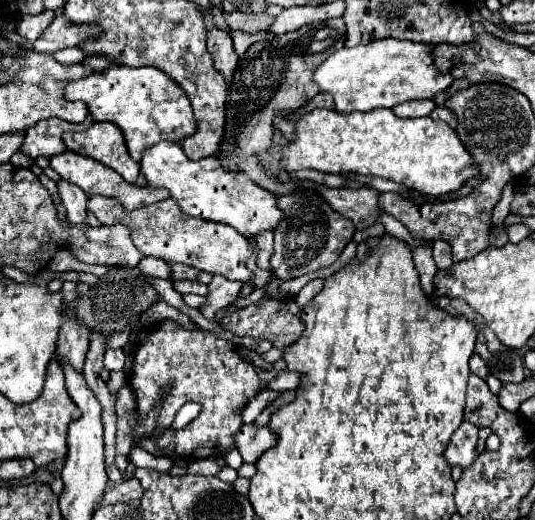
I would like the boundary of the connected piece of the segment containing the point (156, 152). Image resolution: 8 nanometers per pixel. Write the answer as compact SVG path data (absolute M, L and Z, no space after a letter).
M163 141L143 151L141 173L145 175L149 187L167 189L179 203L183 215L231 225L245 237L257 235L265 229L273 229L283 219L283 213L275 205L277 197L273 193L253 183L245 173L227 173L215 157L203 157L199 161L189 159L179 143Z

